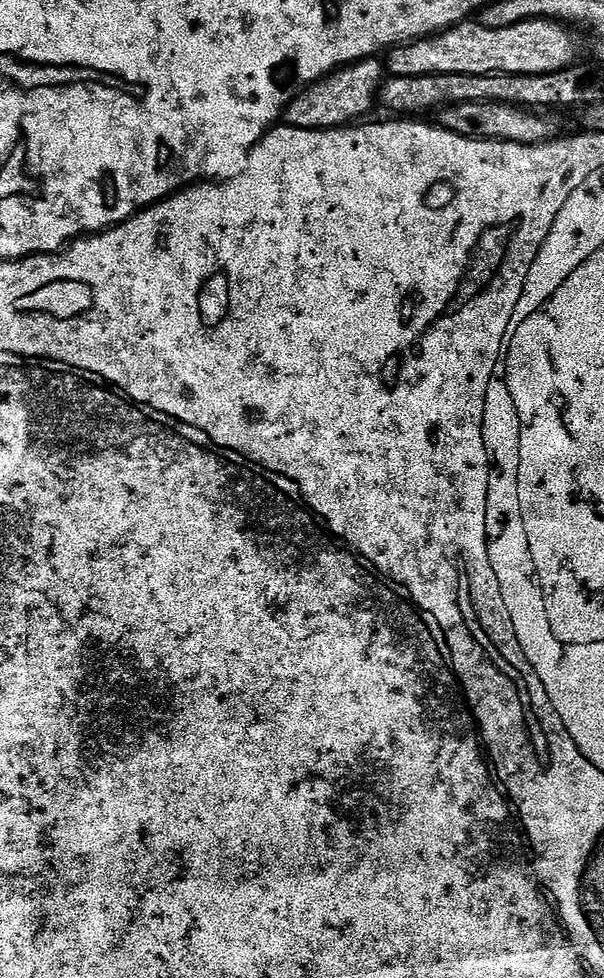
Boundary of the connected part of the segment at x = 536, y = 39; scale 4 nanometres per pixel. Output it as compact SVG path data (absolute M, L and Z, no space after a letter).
M526 18L517 24L504 24L503 26L489 26L484 22L472 23L456 24L453 28L447 28L445 32L437 32L435 36L423 36L421 40L409 40L406 44L397 44L396 47L388 49L386 53L387 75L414 78L418 74L490 74L491 72L550 74L569 67L575 61L572 60L576 56L576 40L572 37L573 29L555 19Z

